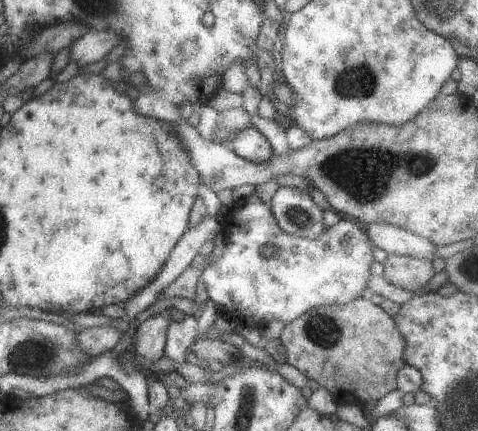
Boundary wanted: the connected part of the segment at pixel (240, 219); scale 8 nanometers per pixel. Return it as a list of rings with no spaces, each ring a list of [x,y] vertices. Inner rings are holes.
[[[254,191],[245,199],[243,207],[229,206],[225,213],[217,214],[220,217],[219,231],[226,241],[225,247],[221,257],[202,270],[199,280],[205,287],[207,299],[218,305],[224,317],[243,320],[244,317],[251,316],[255,323],[259,321],[263,326],[272,319],[290,322],[314,307],[346,304],[361,297],[361,291],[369,281],[373,245],[366,233],[353,222],[340,219],[328,229],[319,230],[319,234],[312,240],[293,237],[278,228],[271,215],[270,205],[262,203]],[[263,245],[275,247],[275,253],[269,259],[263,258],[259,253]]]

